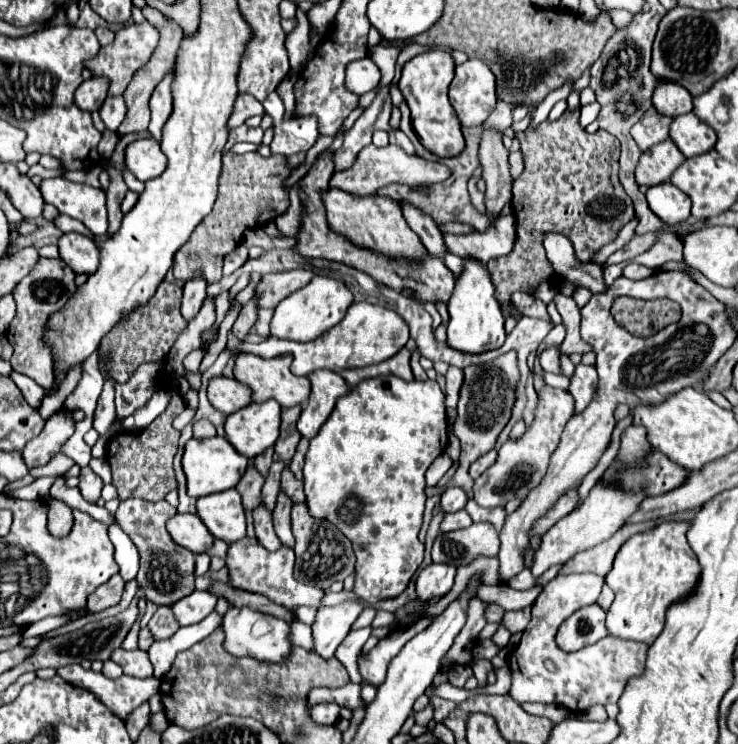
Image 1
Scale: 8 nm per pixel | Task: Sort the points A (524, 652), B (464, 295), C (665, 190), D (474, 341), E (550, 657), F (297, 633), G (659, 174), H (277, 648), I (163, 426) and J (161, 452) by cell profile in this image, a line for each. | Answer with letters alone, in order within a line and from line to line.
A E
B D
C
F
G
H
I J

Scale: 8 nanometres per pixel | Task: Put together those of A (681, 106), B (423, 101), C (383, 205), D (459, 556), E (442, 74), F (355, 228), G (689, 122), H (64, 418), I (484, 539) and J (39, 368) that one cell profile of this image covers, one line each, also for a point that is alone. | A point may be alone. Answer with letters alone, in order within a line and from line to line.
A
B E
C F
D I
G
H
J

